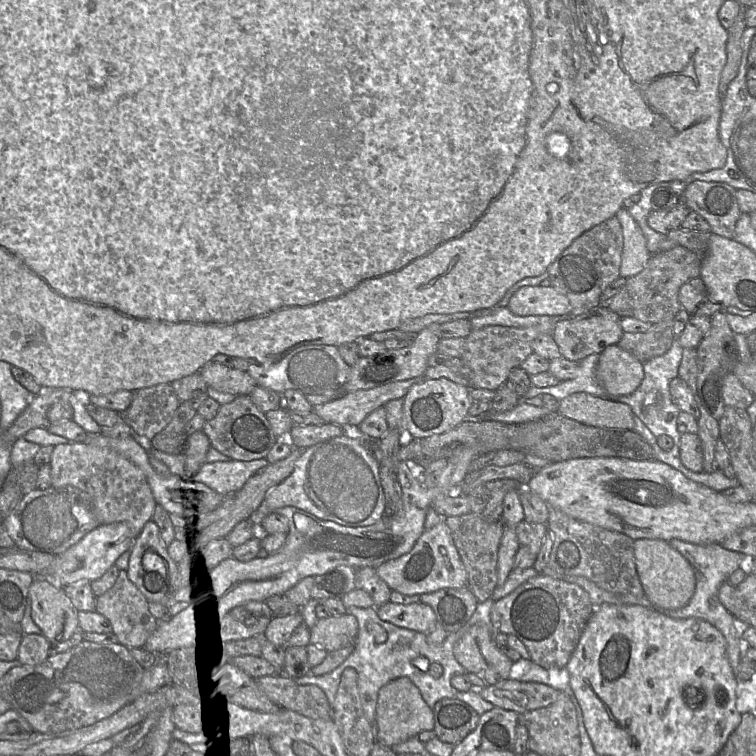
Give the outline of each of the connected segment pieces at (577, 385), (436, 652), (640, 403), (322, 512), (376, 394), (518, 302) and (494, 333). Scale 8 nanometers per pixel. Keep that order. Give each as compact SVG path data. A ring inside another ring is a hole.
M592 354L583 360L579 361L578 375L570 380L561 381L556 386L550 387L535 387L531 386L525 395L524 399L535 398L544 394L549 394L561 401L567 396L577 393L585 392L597 397L608 397L607 393L599 382L596 375L596 367L598 364L600 354Z
M348 607L348 614L353 615L358 621L358 634L354 641L354 651L338 668L332 672L314 676L312 674L295 679L300 685L317 685L327 696L329 704L333 708L335 697L340 686L343 672L347 668L353 668L358 674L358 692L360 694L361 705L365 717L375 727L376 736L376 706L380 689L390 681L400 678L409 678L419 689L422 698L427 705L433 709L435 704L445 698L454 698L457 693L451 680L454 675L466 674L466 669L456 660L454 656L454 645L463 635L464 628L457 632L449 633L446 639L439 645L430 644L427 641L427 634L401 628L389 622L379 624L378 617L375 615L376 608L358 608ZM373 624L381 626L387 632L387 640L383 643L377 643L372 634ZM418 657L425 657L429 661L429 667L432 663L438 663L443 668L443 673L439 678L432 677L428 672L422 672L414 664L413 660Z
M675 337L670 349L663 355L652 358L643 363L644 378L640 386L631 394L609 397L614 401L625 403L630 406L634 415L637 416L653 433L655 437L662 435L670 436L674 444L678 444L681 433L677 429L680 409L673 403L670 395L670 382L678 375L682 359L683 348Z
M345 433L345 435L303 449L293 472L283 482L267 492L253 522L260 525L266 515L283 507L299 508L321 520L335 522L346 527L365 527L380 522L386 508L385 494L380 480L380 465L365 445L364 438Z
M424 377L409 379L368 390L356 390L343 394L330 402L314 406L313 412L325 423L359 426L372 411L384 407L391 400L404 398L414 384L424 379Z
M524 286L513 294L507 307L519 316L571 313L567 296L552 286Z
M565 318L542 321L530 327L509 327L489 325L472 330L465 338L465 350L461 356L463 363L470 369L470 388L497 390L507 382L512 369L518 368L533 353L532 343L541 334L552 334L555 325Z

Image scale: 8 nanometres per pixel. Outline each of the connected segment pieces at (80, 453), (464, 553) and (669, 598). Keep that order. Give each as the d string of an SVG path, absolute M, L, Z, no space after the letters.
M69 442L54 446L50 460L52 487L55 489L73 487L87 496L87 506L99 525L123 522L132 533L132 541L144 525L152 520L157 505L144 472L131 461L107 447L98 447L86 442Z
M475 513L445 518L454 544L464 564L468 576L468 588L473 592L478 602L491 599L498 582L498 552L503 537L505 524L503 522L489 523Z
M661 539L635 540L634 556L645 595L653 607L676 610L689 603L696 588L694 570L688 560L668 541Z

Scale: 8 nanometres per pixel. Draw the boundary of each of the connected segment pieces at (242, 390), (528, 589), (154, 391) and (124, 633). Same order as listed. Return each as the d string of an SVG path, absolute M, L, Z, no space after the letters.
M210 361L199 371L209 387L220 392L250 395L257 382L246 371L227 367L219 362Z
M538 574L512 593L494 601L491 621L499 632L516 635L527 647L531 660L536 664L546 669L566 668L594 611L595 606L588 593L579 585Z
M169 383L132 392L132 402L120 413L121 419L138 435L152 439L169 424L181 401Z
M119 570L114 585L104 594L96 597L95 611L110 621L112 632L119 643L126 647L143 647L158 622L149 611L148 602L140 590L129 580L127 572Z

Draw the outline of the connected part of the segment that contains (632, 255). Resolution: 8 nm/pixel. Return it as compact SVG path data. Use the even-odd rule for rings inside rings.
M625 207L617 211L623 231L623 251L620 276L629 278L641 272L652 254L647 249L646 238L631 214Z

